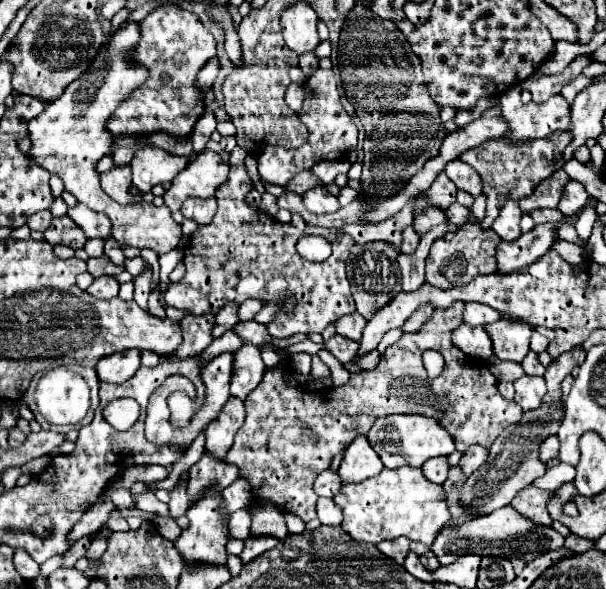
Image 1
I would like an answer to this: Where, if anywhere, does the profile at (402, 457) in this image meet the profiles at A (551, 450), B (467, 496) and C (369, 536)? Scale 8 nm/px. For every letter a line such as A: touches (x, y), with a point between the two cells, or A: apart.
A: apart
B: apart
C: touches (402, 466)

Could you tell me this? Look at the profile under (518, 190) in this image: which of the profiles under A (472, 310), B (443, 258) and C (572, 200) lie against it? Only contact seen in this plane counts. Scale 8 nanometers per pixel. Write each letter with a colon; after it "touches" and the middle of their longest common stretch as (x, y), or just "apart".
A: apart
B: touches (483, 226)
C: apart

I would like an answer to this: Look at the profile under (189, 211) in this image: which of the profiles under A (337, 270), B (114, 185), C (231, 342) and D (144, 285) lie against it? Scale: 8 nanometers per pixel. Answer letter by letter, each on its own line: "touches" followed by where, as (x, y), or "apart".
A: touches (214, 213)
B: apart
C: apart
D: apart

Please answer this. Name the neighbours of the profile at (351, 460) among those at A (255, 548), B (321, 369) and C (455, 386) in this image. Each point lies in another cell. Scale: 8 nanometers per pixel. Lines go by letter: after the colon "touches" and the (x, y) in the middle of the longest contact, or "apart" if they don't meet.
A: apart
B: apart
C: touches (352, 440)

